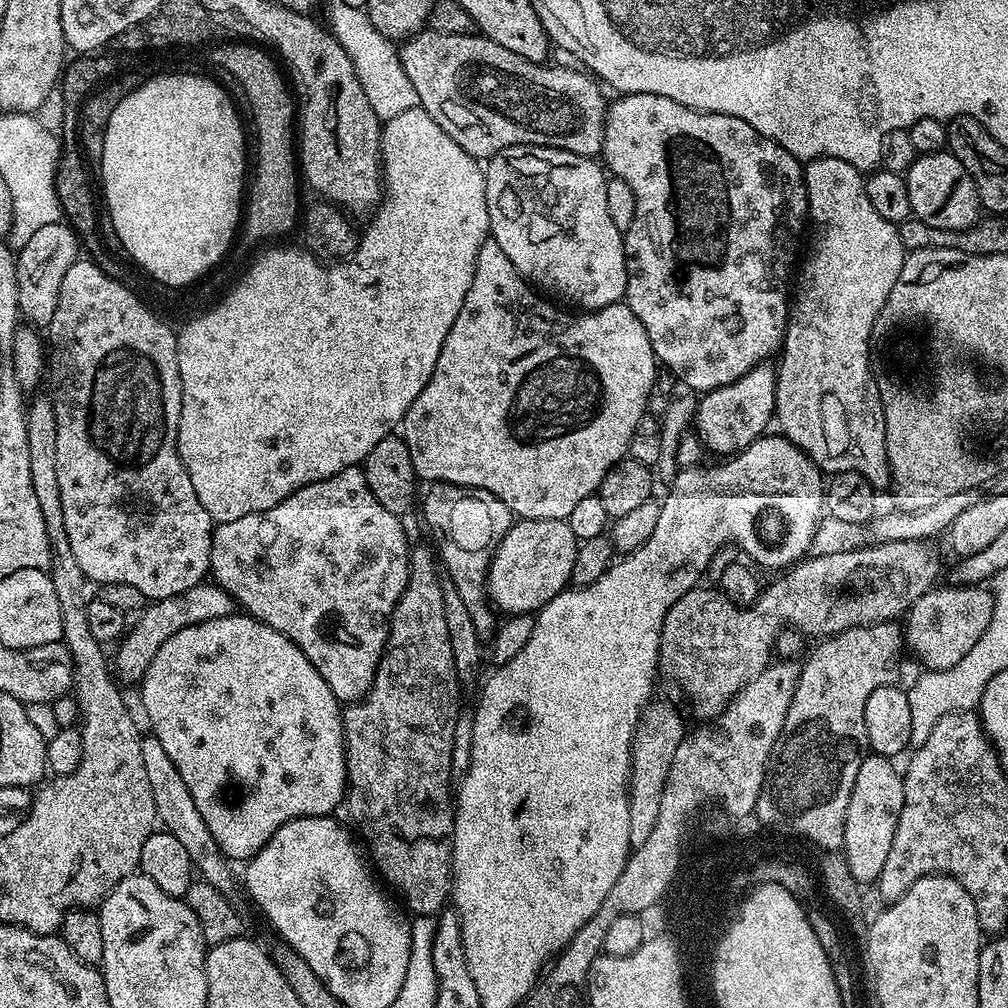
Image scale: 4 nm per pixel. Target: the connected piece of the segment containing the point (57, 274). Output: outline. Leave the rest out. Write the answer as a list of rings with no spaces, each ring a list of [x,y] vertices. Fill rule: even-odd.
[[[61,222],[42,226],[37,230],[30,242],[15,253],[16,286],[18,288],[18,312],[24,316],[29,325],[46,326],[54,318],[54,310],[58,310],[58,294],[62,290],[62,278],[66,278],[66,270],[81,255],[81,241],[67,223]]]

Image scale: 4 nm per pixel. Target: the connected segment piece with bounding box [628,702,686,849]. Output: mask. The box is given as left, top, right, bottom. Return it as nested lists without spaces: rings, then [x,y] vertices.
[[[649,703],[636,724],[636,732],[632,735],[632,777],[628,779],[628,797],[630,798],[630,842],[633,849],[640,848],[654,830],[654,822],[658,822],[658,809],[662,807],[662,790],[666,786],[666,774],[670,770],[670,762],[674,762],[674,750],[684,741],[686,727],[680,712],[672,704]]]

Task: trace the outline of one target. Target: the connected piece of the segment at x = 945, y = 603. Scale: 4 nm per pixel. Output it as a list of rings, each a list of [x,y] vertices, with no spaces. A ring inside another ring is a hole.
[[[934,586],[918,602],[914,602],[906,613],[906,644],[916,651],[925,669],[937,672],[950,670],[974,650],[974,642],[986,634],[990,618],[994,614],[994,598],[984,586]]]

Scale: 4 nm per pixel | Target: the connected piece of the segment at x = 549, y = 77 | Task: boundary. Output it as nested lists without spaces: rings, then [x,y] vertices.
[[[421,30],[416,35],[407,37],[399,45],[398,53],[402,62],[402,70],[406,70],[406,78],[410,78],[414,90],[418,93],[419,107],[424,108],[426,114],[430,114],[430,118],[434,118],[434,122],[438,122],[438,126],[442,126],[442,130],[446,130],[446,134],[450,134],[450,138],[454,138],[454,142],[458,142],[458,146],[462,146],[462,150],[466,150],[466,154],[470,154],[478,162],[487,161],[494,154],[501,152],[502,149],[515,144],[550,146],[551,148],[570,150],[570,154],[582,154],[593,158],[601,155],[604,147],[605,89],[587,71],[581,70],[579,67],[576,67],[577,69],[551,68],[551,63],[548,62],[535,64],[518,54],[514,54],[514,50],[506,50],[506,46],[498,46],[498,42],[487,40],[479,34],[463,36],[462,34],[438,34],[431,30]]]

